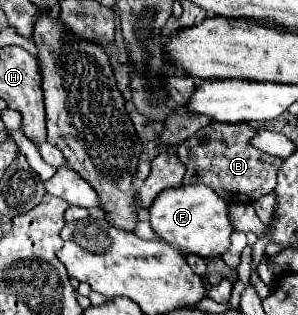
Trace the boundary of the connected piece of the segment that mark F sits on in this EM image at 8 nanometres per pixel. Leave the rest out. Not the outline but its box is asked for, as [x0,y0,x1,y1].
[149,184,235,258]

